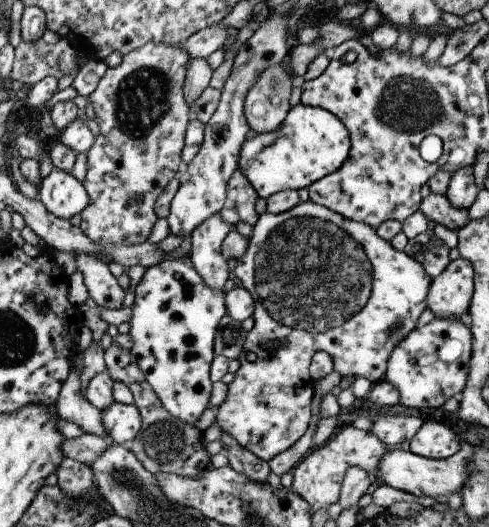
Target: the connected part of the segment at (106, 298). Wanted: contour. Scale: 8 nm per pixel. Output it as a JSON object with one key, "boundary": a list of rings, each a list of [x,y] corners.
{"boundary":[[[81,250],[74,252],[76,253],[76,269],[80,270],[83,274],[89,297],[91,297],[100,308],[121,309],[123,307],[123,298],[126,290],[117,284],[117,278],[111,274],[109,266],[97,256],[91,255],[90,253]]]}

